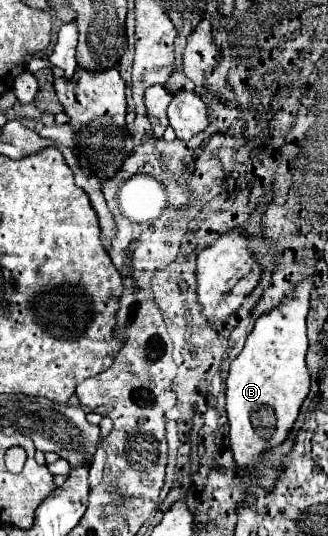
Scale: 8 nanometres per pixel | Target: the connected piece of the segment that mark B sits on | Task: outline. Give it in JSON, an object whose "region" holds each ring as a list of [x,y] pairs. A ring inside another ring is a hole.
{"region":[[[310,280],[296,284],[294,292],[280,308],[260,316],[244,350],[230,364],[226,380],[226,410],[230,420],[230,448],[238,470],[254,468],[266,450],[280,446],[310,392],[310,374],[306,368],[306,314],[310,308]]]}

